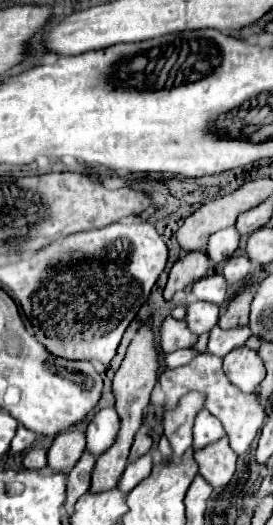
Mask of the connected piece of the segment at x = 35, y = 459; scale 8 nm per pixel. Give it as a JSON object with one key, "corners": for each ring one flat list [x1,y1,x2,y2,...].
{"corners":[[31,449,25,455,25,469,43,469,47,465,47,453,43,449]]}

